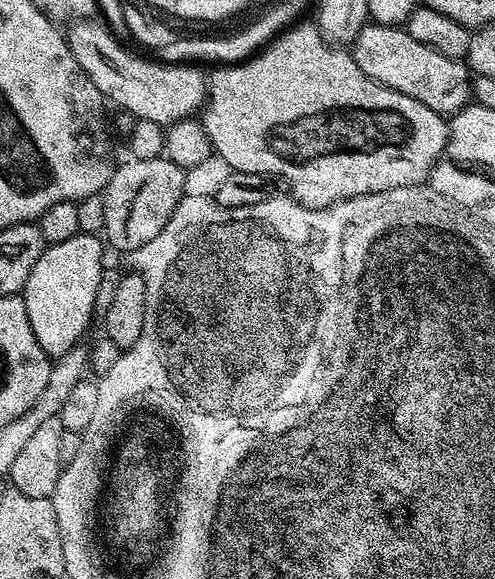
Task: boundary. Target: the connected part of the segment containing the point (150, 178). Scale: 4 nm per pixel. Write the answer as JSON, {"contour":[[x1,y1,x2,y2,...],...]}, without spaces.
{"contour":[[159,158,157,160,135,160,127,159,127,164,122,164,113,169,110,174,110,180,106,183,102,192,104,202,104,236,114,248,126,254,133,254,140,246,144,246,144,242,152,242,152,238,156,238,156,234,160,234,160,230,164,230,164,226,168,226,168,218,172,218,172,214,176,210,176,206,182,201,186,188,187,173,180,165,176,165,167,158]]}

